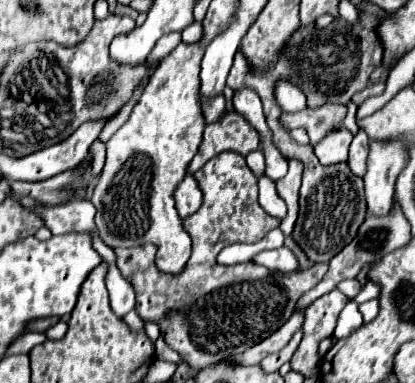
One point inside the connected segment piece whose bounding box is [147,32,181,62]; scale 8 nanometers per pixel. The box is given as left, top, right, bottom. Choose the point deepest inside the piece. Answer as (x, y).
(167, 43)

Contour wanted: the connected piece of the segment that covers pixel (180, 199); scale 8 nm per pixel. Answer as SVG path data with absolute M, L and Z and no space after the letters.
M185 176L181 180L181 184L173 192L173 200L181 218L187 218L193 212L197 212L203 196L201 196L201 190L197 188L197 182L193 182L193 176Z

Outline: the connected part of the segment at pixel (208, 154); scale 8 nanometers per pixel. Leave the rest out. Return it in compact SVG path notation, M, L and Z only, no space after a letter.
M225 110L217 122L205 124L201 148L189 162L187 174L197 172L207 160L211 160L213 156L217 156L225 150L247 156L249 152L253 152L257 148L259 148L257 130L245 120L243 114L239 114L235 110Z

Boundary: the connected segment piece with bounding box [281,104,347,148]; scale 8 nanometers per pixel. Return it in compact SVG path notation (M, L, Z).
M325 104L321 108L305 108L295 114L283 114L281 122L285 126L303 126L311 138L311 146L319 144L329 132L341 128L343 120L347 116L347 106L337 106L337 104Z

